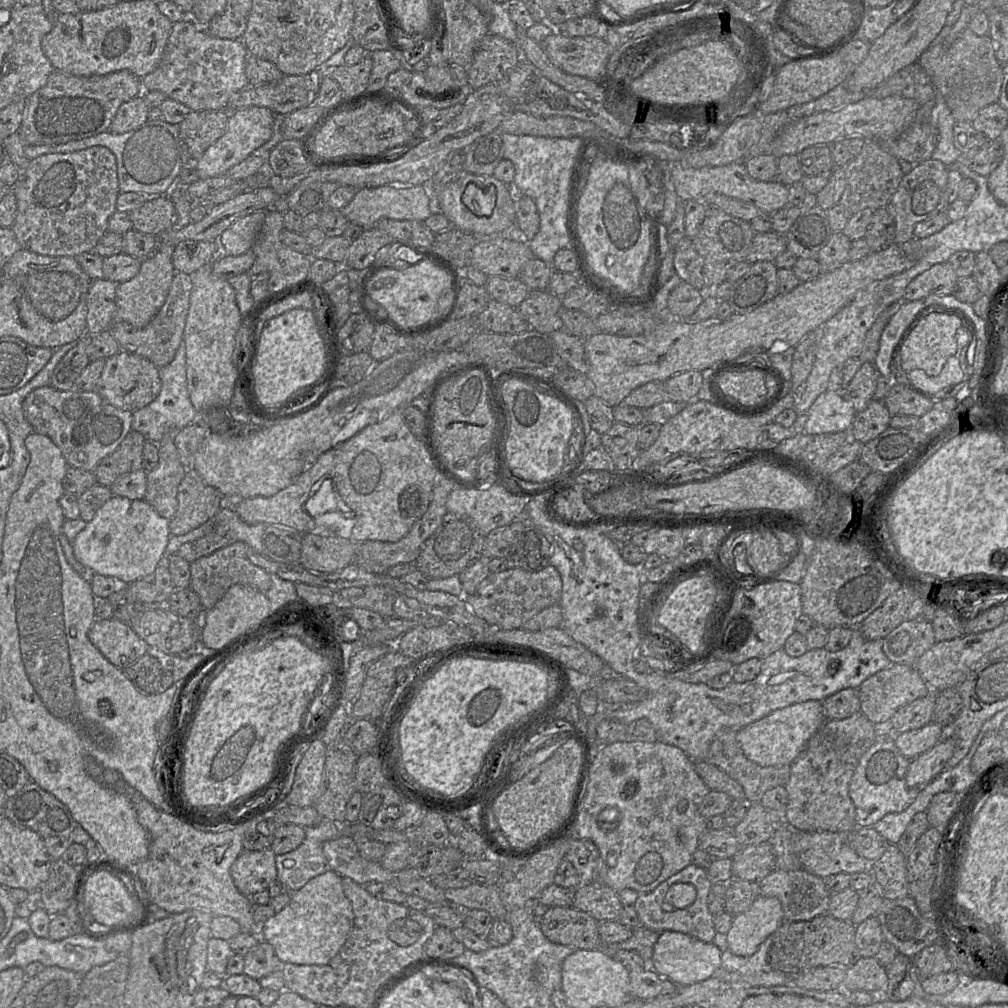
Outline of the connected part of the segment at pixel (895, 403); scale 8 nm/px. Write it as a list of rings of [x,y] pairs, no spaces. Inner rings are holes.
[[[895,383],[884,400],[881,400],[891,416],[909,415],[922,417],[932,408],[932,402],[904,383]]]

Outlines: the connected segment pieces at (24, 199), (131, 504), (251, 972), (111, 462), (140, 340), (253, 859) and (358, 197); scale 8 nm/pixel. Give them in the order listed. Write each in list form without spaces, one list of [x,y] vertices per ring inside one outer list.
[[[103,146],[89,147],[72,153],[44,154],[31,160],[28,167],[24,171],[20,171],[18,181],[10,190],[12,190],[17,200],[16,218],[11,228],[22,249],[45,256],[75,257],[83,253],[90,253],[93,252],[98,241],[108,231],[109,218],[116,212],[116,200],[120,194],[116,157],[108,148]]]
[[[113,495],[78,533],[73,541],[73,550],[76,559],[93,573],[111,577],[120,585],[129,585],[156,570],[170,536],[169,520],[160,516],[145,500],[132,500]]]
[[[261,939],[259,944],[244,956],[243,974],[260,980],[280,969],[281,965],[274,948]]]
[[[131,430],[117,449],[102,459],[94,470],[97,484],[110,487],[121,475],[142,469],[144,436]]]
[[[176,272],[163,306],[145,327],[135,328],[125,322],[114,322],[107,331],[117,341],[121,351],[146,358],[157,368],[164,367],[174,359],[183,340],[191,291],[192,276],[183,272]]]
[[[271,849],[244,850],[230,868],[233,882],[240,893],[247,897],[267,890],[277,879],[276,854]]]
[[[384,185],[359,189],[340,211],[350,223],[364,229],[375,227],[380,219],[424,222],[433,212],[440,212],[437,211],[437,192],[429,191],[423,185]]]

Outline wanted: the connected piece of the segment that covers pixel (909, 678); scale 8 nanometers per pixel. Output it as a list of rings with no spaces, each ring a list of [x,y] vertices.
[[[891,664],[864,680],[858,688],[860,711],[873,724],[886,722],[899,708],[930,694],[932,689],[918,673],[914,665]]]

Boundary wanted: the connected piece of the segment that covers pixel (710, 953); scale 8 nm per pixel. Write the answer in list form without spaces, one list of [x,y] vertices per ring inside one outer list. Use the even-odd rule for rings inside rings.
[[[664,931],[654,945],[650,967],[663,978],[686,986],[713,977],[721,969],[721,953],[713,942],[702,942],[681,932]]]

